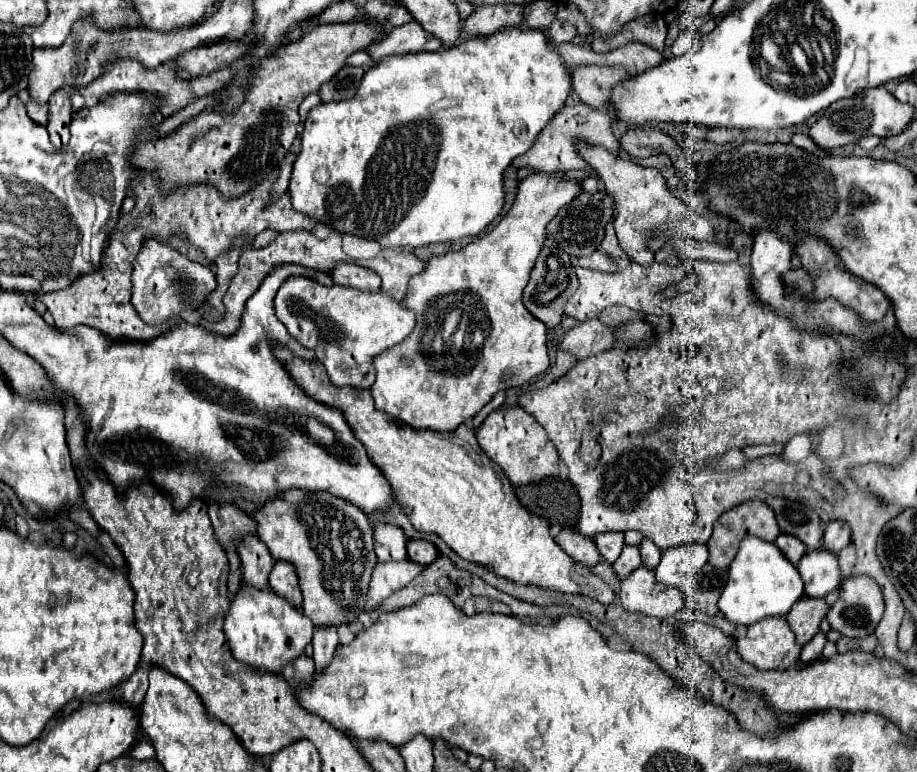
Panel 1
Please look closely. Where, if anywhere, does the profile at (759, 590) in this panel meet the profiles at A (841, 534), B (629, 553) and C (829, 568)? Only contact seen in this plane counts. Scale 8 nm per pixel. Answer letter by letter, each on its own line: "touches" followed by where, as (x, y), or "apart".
A: apart
B: apart
C: touches (802, 578)

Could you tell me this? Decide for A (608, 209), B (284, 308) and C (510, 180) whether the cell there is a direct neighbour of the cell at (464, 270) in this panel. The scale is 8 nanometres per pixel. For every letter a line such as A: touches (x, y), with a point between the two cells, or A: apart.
A: touches (560, 209)
B: touches (394, 345)
C: touches (505, 214)

